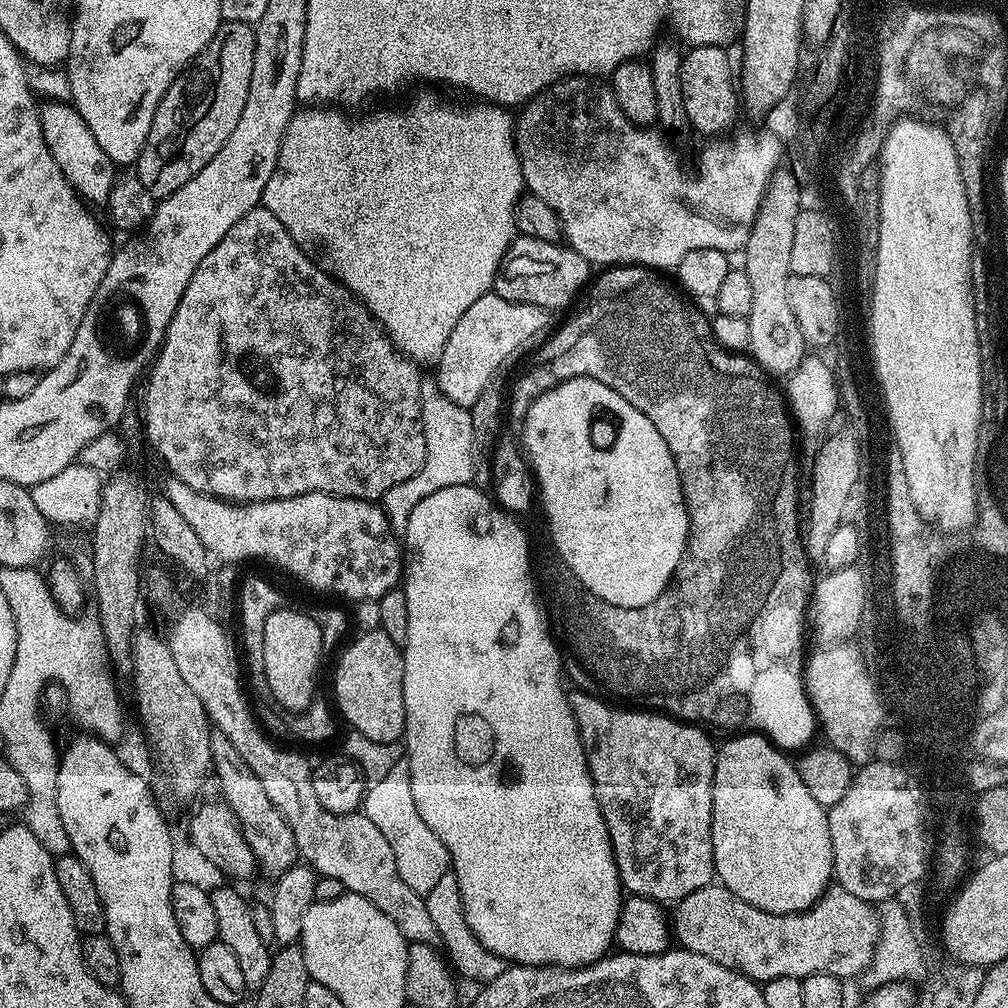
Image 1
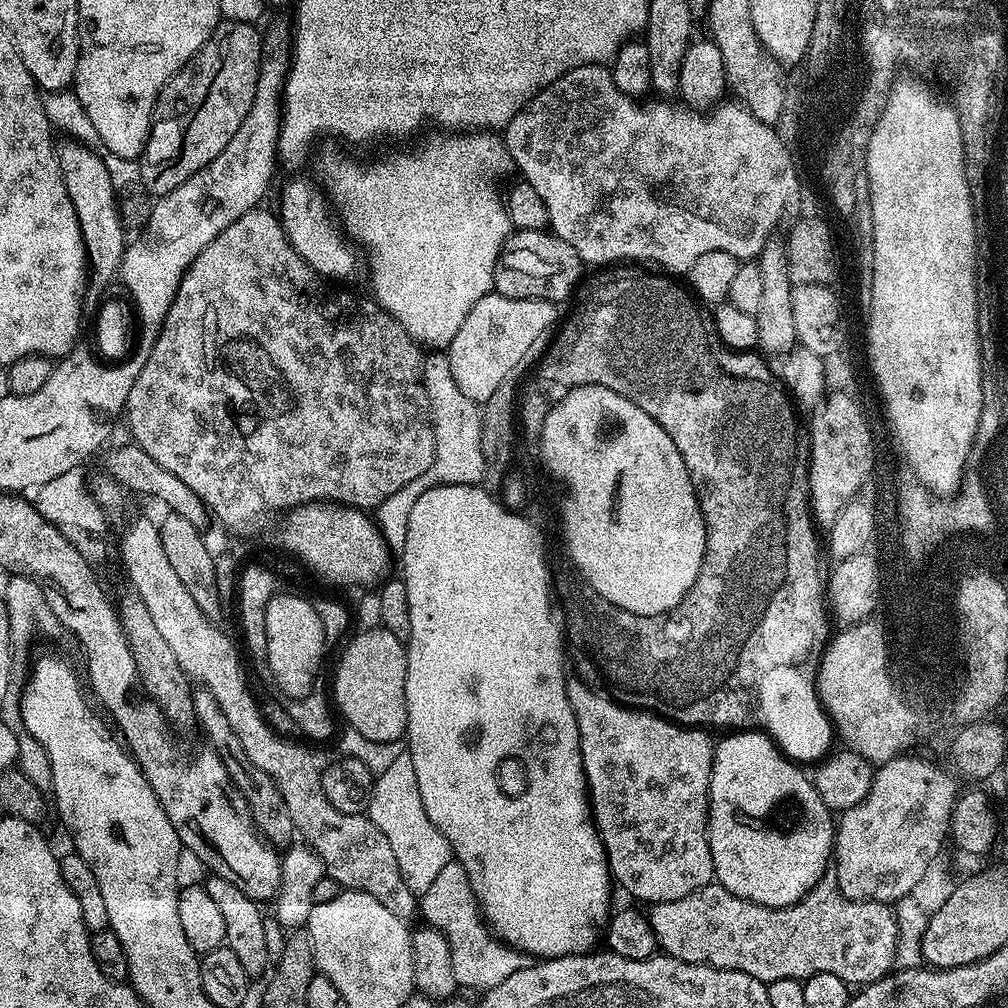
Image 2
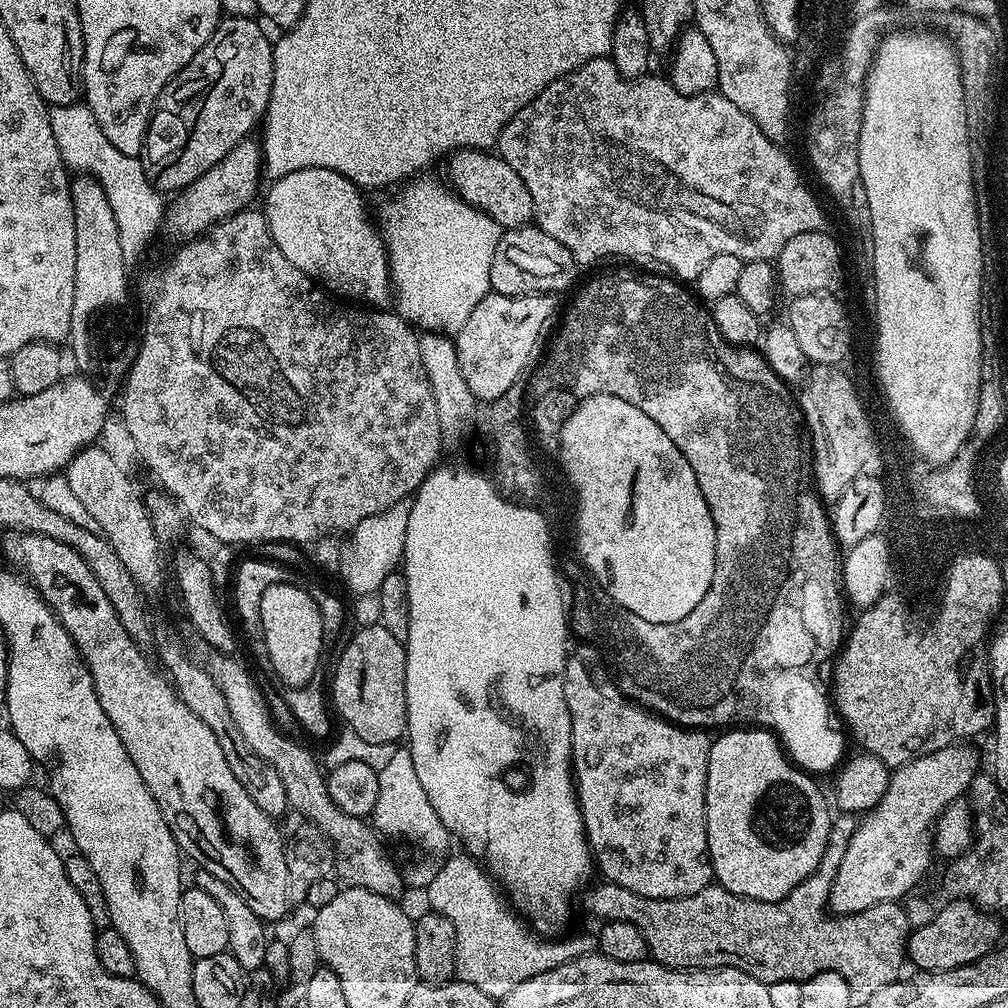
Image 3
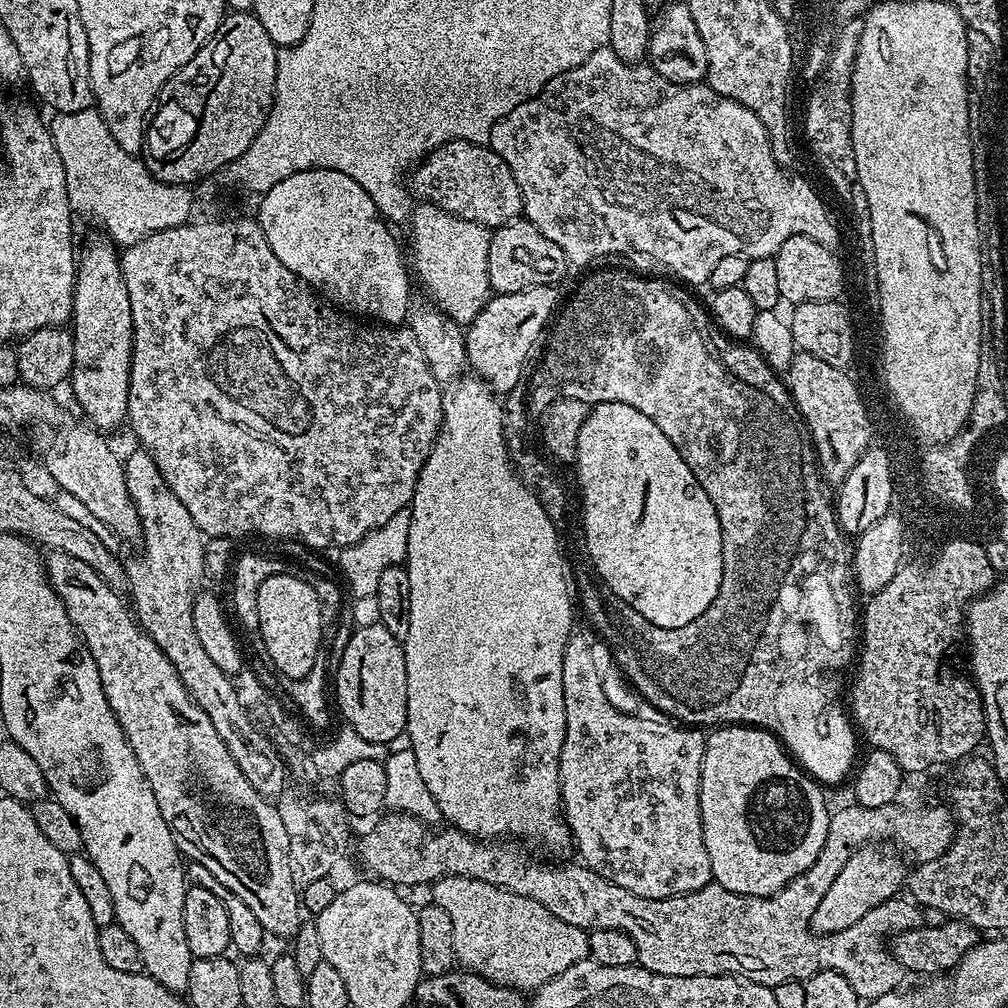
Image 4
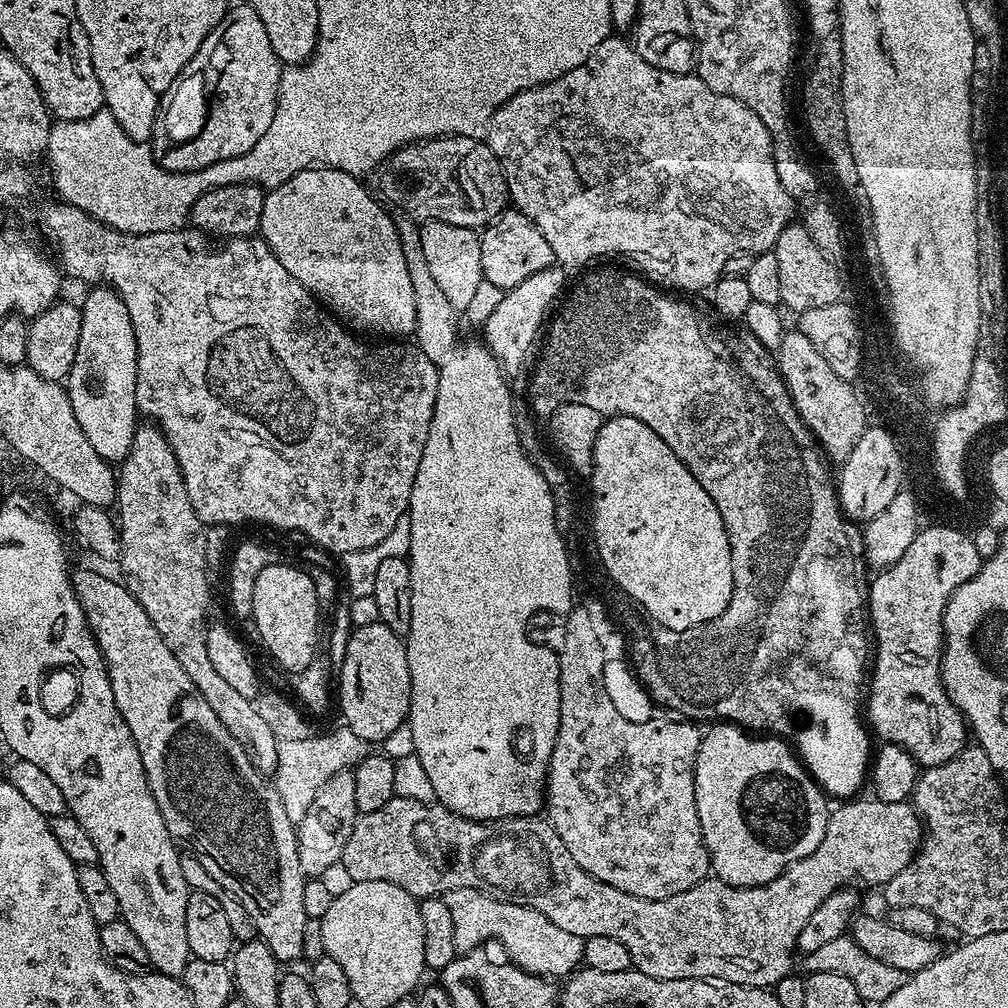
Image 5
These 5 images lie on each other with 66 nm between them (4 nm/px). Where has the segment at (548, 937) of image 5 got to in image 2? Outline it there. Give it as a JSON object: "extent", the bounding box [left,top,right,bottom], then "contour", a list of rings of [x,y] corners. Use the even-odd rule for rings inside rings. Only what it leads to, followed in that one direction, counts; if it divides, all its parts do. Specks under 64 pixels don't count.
{"extent":[418,860,525,992],"contour":[[[455,860],[447,863],[429,889],[420,894],[418,910],[429,927],[438,929],[447,938],[457,987],[485,992],[524,968],[525,955],[499,940],[488,927],[465,868]]]}

